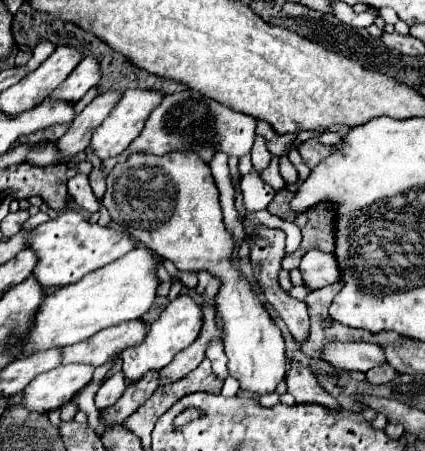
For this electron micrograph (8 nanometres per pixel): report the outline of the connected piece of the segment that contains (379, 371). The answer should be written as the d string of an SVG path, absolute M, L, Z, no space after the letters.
M383 364L383 366L377 366L369 372L365 372L365 380L371 382L371 384L385 384L385 382L391 382L395 374L397 372L389 364Z

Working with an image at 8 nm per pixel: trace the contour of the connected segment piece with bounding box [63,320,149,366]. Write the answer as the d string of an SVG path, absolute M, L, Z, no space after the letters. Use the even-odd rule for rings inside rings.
M143 320L125 322L113 328L105 328L105 332L97 332L89 340L77 342L73 346L63 348L63 364L79 362L101 366L111 358L119 356L125 348L139 346L149 332L149 324Z

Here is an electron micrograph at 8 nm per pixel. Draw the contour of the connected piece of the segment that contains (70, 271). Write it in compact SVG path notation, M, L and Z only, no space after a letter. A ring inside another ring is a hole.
M65 210L59 218L39 224L33 230L33 236L29 238L29 248L39 258L39 264L35 266L33 274L47 288L61 288L73 284L85 274L115 262L135 246L137 242L129 234L119 232L111 226L91 224L89 220L85 220L81 210Z

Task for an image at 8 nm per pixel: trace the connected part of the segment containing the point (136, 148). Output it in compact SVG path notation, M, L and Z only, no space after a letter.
M183 90L177 94L169 94L161 102L161 106L151 112L149 120L145 122L145 128L125 148L125 152L103 160L103 174L107 176L117 162L123 162L127 160L127 156L137 154L137 152L147 152L155 156L165 156L169 152L193 152L205 164L209 164L217 152L225 152L227 156L241 158L245 154L251 154L253 140L255 140L255 128L257 128L255 118L235 112L229 106L223 106L221 102L211 100L197 90Z

